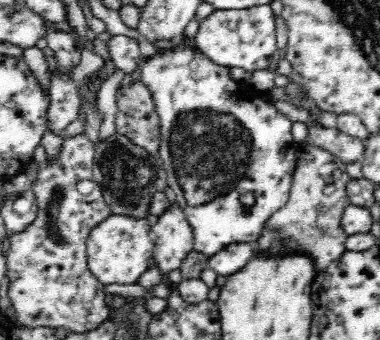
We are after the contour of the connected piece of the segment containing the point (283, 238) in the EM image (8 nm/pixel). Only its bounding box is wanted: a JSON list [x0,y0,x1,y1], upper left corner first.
[254,140,350,276]

